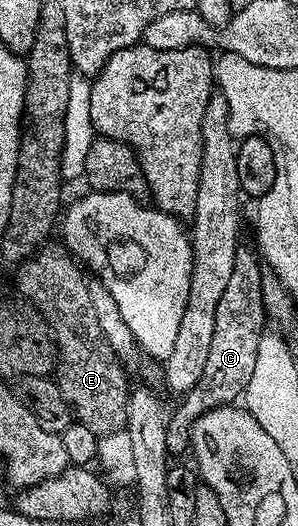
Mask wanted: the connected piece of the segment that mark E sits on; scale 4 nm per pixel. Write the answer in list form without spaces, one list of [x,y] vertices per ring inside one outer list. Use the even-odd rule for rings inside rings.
[[[50,241],[39,247],[31,259],[21,264],[17,270],[19,273],[16,275],[16,282],[31,299],[34,299],[33,308],[46,319],[46,325],[50,327],[50,334],[53,336],[58,353],[56,382],[62,390],[63,398],[72,408],[77,422],[88,425],[88,429],[92,429],[92,433],[98,436],[123,430],[126,426],[126,406],[132,383],[126,380],[126,371],[122,368],[125,367],[123,360],[114,354],[114,350],[110,348],[105,335],[102,334],[102,326],[98,324],[98,318],[92,309],[92,301],[88,297],[86,279],[81,271],[83,268],[61,242],[54,242]]]

